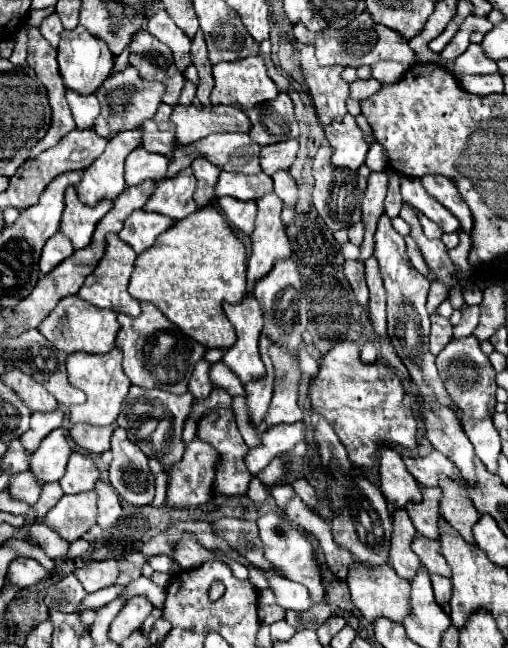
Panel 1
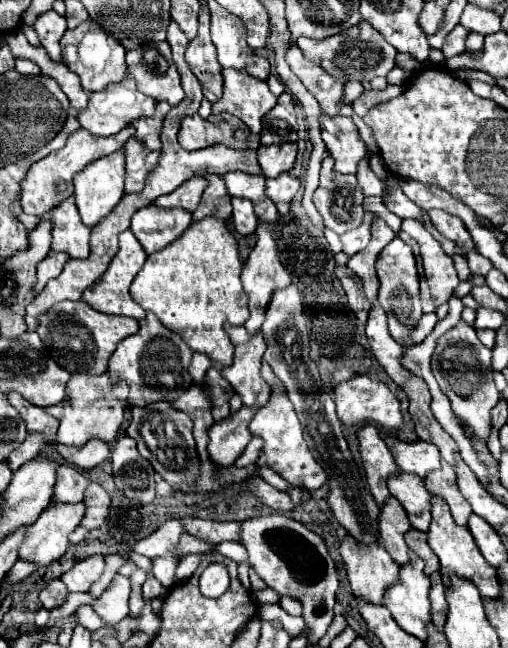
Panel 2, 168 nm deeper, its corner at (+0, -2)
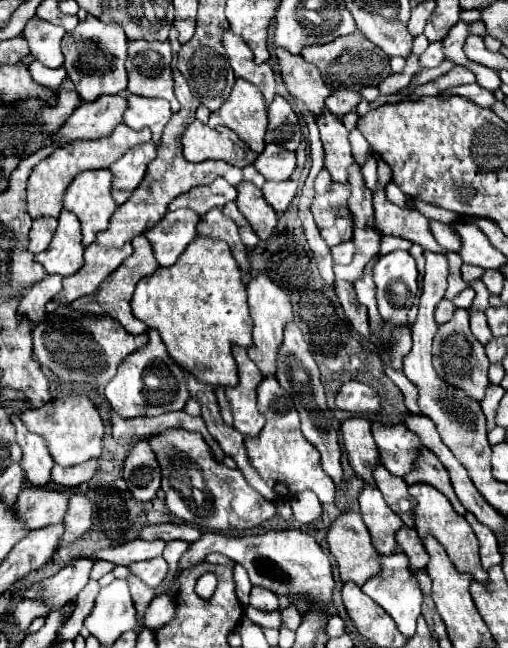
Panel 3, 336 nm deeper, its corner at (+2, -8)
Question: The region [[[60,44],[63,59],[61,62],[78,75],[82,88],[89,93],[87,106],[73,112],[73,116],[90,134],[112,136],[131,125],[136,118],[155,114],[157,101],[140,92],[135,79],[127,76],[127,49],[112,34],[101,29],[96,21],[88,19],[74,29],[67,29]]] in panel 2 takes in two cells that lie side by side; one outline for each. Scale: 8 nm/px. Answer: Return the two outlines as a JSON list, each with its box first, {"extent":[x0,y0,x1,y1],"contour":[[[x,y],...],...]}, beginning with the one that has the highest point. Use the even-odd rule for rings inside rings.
[{"extent":[61,19,127,93],"contour":[[[91,19],[85,20],[74,29],[67,29],[61,39],[62,59],[72,72],[78,75],[82,88],[88,93],[107,89],[108,85],[127,78],[127,49],[121,46],[112,34],[108,34]]]},{"extent":[73,78,157,137],"contour":[[[124,78],[122,82],[108,85],[107,89],[89,93],[87,106],[79,111],[73,112],[80,126],[88,130],[93,136],[108,137],[118,134],[123,128],[131,125],[136,118],[151,117],[155,114],[157,101],[139,91],[135,79]]]}]

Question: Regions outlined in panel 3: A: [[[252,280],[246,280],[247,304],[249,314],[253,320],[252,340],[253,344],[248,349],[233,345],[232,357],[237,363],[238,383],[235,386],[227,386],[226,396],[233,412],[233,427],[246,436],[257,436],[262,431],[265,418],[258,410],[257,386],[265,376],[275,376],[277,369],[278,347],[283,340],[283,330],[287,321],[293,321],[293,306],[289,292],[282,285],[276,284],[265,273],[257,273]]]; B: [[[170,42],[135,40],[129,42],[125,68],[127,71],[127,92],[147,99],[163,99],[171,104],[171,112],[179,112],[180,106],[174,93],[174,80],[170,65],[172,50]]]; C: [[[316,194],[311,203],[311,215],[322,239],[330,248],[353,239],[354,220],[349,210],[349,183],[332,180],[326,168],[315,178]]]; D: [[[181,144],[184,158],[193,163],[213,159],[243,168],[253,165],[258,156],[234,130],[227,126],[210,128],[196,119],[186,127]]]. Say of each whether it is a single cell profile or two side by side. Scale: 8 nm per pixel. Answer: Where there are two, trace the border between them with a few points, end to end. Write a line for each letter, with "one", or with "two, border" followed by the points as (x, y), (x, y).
A: two, border (247, 349), (247, 356), (259, 369), (262, 377)
B: one
C: one
D: one

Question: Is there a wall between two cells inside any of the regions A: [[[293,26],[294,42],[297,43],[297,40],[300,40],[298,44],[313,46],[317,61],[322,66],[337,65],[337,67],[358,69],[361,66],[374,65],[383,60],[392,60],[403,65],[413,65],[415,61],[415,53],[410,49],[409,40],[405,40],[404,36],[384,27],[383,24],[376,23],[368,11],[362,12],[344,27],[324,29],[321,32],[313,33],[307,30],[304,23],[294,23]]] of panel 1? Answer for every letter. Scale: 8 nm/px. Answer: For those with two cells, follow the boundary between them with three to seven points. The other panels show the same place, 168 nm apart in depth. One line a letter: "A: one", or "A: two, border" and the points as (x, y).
A: one

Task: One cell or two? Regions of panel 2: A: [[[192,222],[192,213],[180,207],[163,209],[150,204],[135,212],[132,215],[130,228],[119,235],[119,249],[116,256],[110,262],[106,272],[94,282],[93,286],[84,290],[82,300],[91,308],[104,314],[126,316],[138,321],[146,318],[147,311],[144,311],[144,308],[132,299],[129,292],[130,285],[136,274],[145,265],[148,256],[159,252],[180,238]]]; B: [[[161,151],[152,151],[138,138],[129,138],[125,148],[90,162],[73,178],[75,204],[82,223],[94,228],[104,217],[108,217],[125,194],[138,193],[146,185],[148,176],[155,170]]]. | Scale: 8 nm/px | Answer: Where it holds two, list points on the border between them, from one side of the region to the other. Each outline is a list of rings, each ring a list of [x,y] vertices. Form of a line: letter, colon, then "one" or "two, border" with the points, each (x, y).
A: two, border (129, 228), (143, 249), (149, 254)
B: two, border (123, 148), (123, 190), (125, 193)

